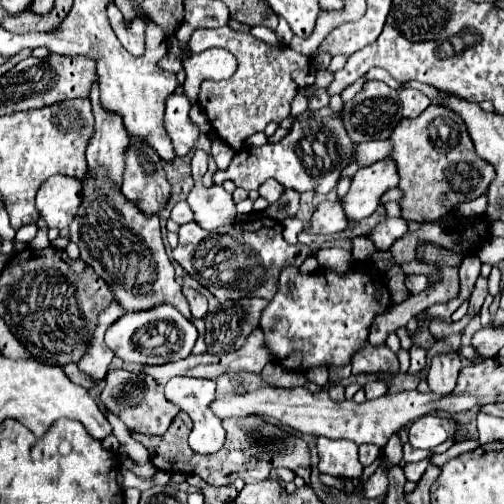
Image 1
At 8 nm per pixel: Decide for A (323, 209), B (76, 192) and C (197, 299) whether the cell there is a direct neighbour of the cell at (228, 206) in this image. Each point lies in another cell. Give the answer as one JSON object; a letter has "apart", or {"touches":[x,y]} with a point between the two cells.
{"A":"apart","B":"apart","C":"apart"}

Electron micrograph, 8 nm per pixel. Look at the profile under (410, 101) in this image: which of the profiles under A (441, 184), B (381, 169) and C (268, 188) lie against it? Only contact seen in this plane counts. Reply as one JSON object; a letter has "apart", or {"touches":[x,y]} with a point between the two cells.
{"A":{"touches":[419,115]},"B":"apart","C":"apart"}

